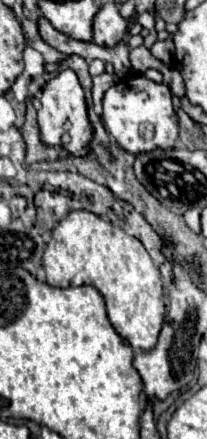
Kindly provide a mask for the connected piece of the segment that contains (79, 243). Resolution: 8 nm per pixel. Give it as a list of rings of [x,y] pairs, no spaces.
[[[72,210],[52,230],[52,240],[46,244],[42,266],[50,286],[94,286],[106,300],[108,318],[114,330],[132,348],[148,350],[156,346],[166,312],[164,288],[160,270],[154,266],[140,240],[88,210]]]

